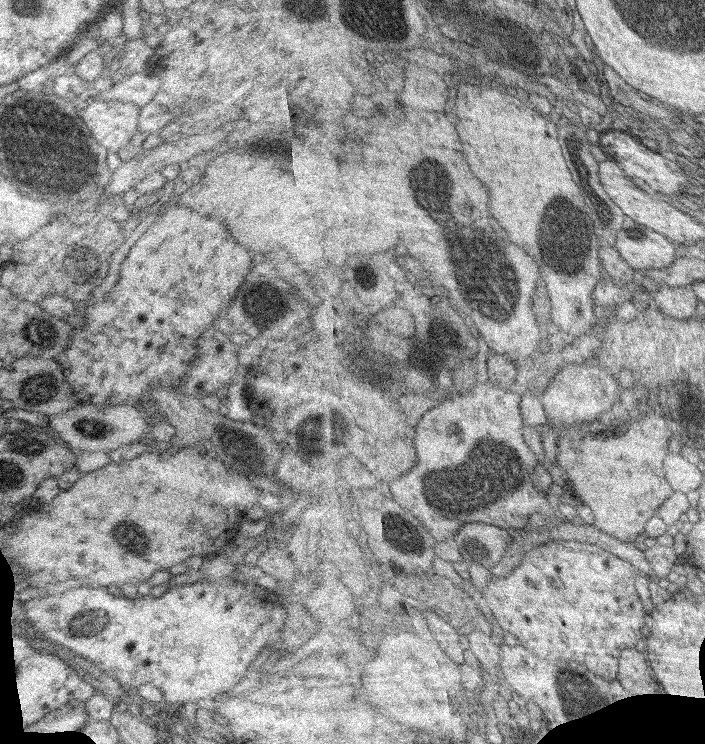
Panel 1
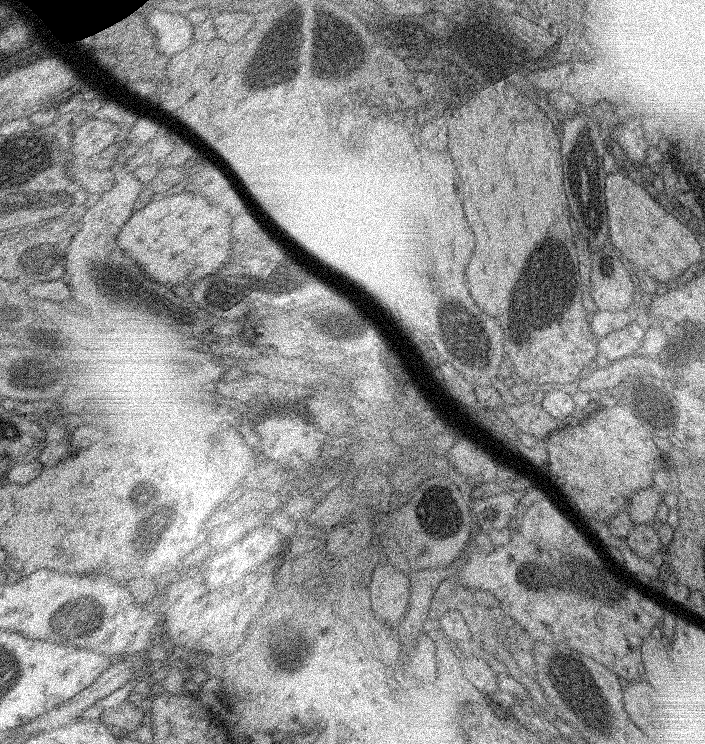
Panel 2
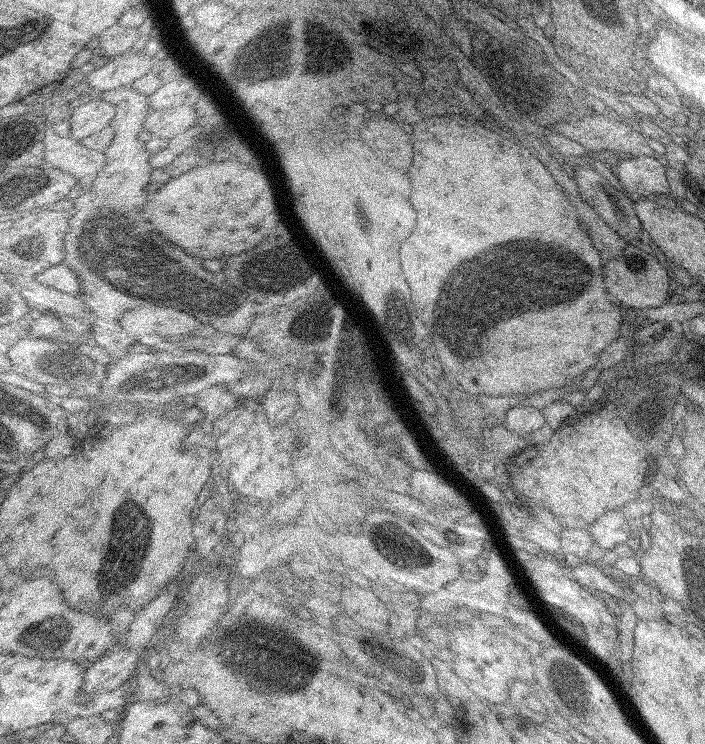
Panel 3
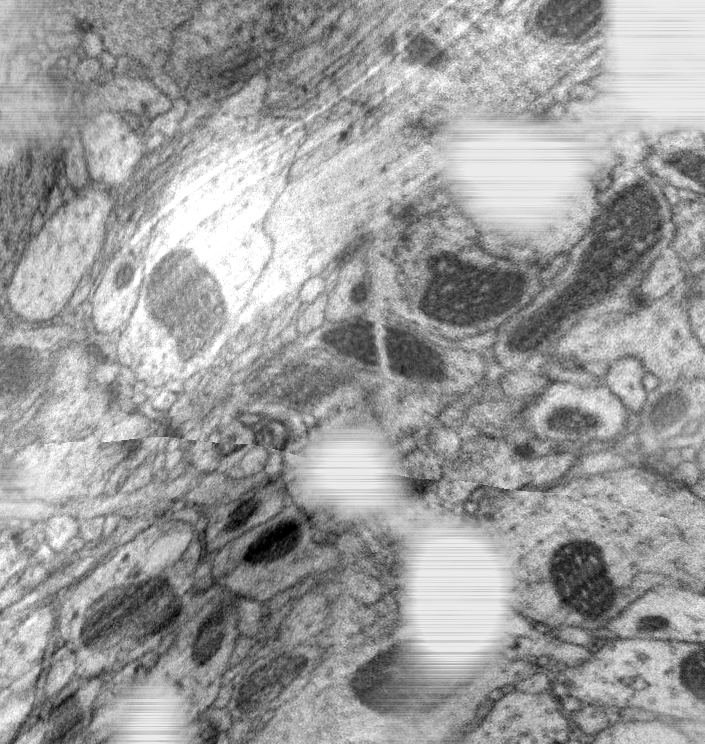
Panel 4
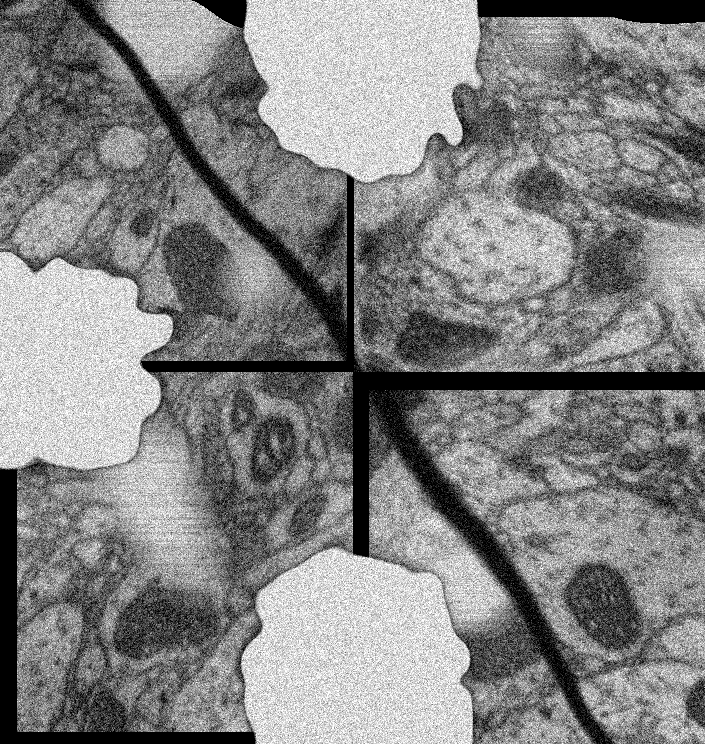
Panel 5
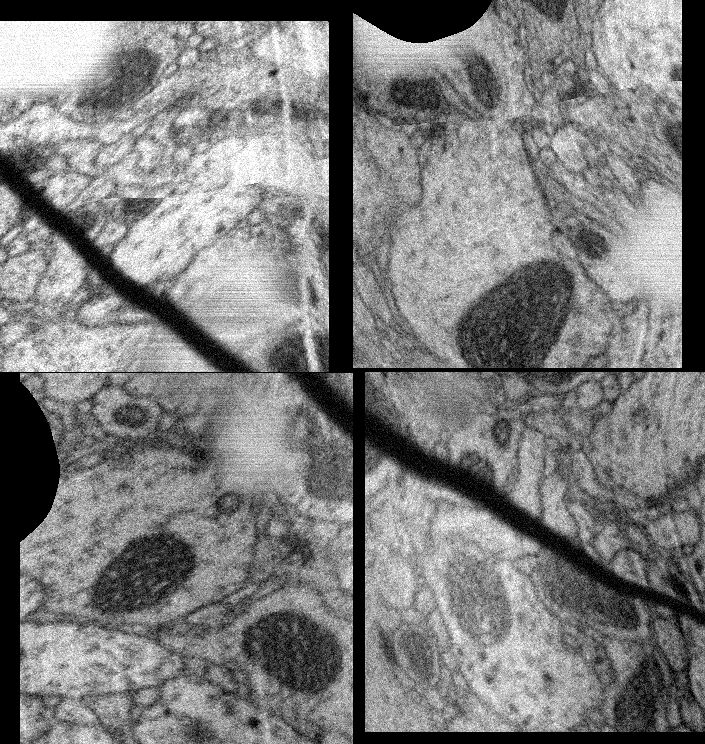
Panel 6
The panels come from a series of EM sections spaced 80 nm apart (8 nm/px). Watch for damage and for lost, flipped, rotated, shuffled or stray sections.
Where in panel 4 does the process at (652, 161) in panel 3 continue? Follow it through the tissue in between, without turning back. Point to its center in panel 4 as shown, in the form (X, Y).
(111, 149)

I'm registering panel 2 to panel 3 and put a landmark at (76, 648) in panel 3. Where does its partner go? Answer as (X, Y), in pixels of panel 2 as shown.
(98, 634)

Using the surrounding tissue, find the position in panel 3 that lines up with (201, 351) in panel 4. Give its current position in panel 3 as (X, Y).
(462, 368)

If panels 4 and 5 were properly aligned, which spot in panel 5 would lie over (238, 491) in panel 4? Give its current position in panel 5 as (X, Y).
(288, 507)

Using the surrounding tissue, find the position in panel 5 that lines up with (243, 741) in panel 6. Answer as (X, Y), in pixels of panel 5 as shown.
(550, 735)

